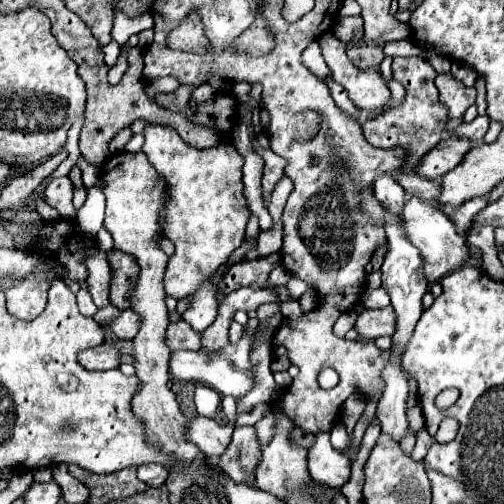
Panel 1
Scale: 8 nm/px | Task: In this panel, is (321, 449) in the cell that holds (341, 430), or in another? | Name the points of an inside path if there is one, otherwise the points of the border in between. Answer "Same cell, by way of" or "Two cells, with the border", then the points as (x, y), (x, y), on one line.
Two cells, with the border (330, 432), (331, 445), (333, 445), (333, 447), (336, 450), (345, 452)

